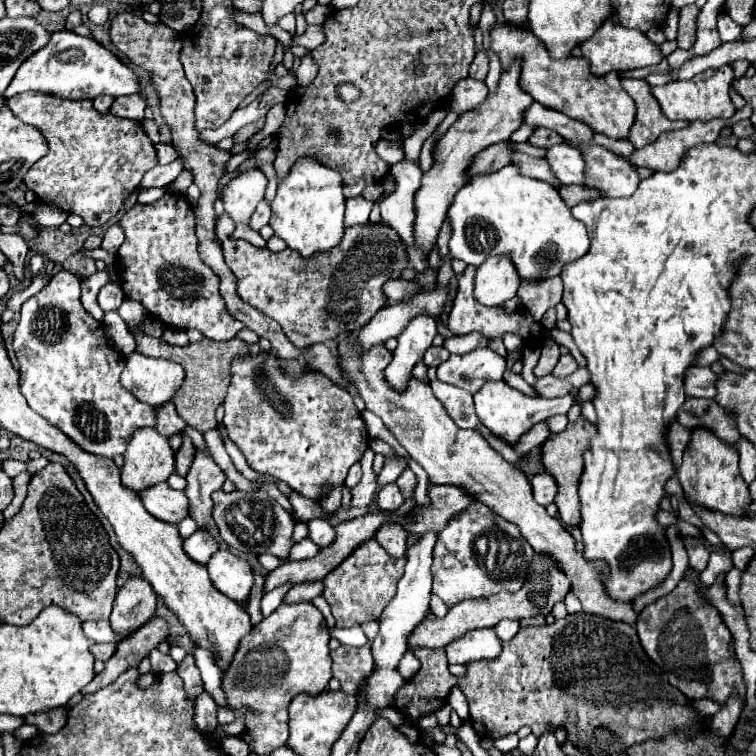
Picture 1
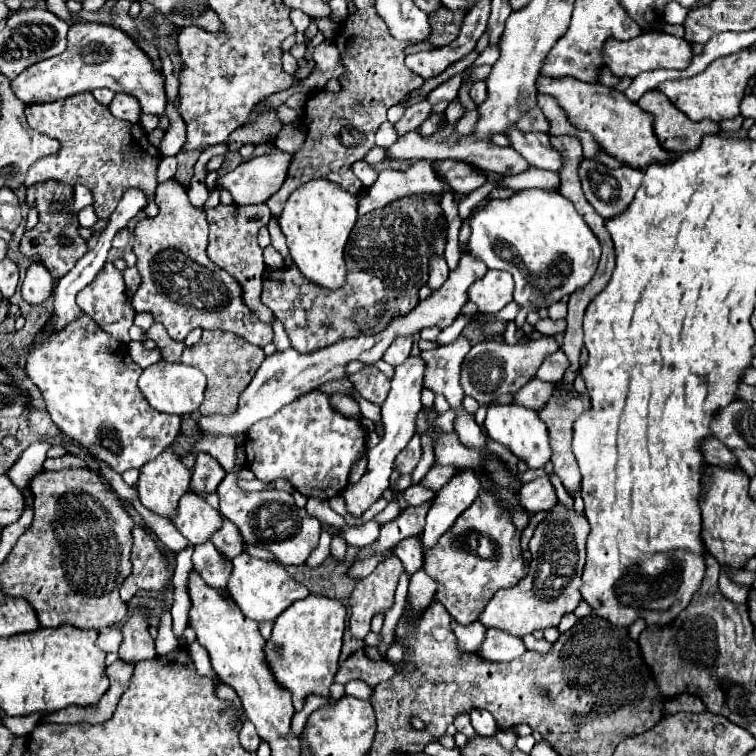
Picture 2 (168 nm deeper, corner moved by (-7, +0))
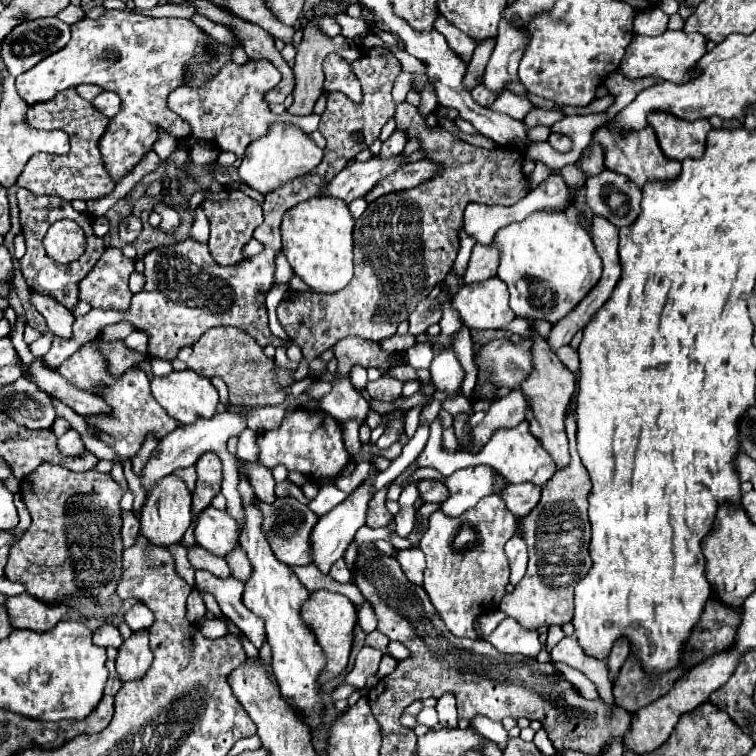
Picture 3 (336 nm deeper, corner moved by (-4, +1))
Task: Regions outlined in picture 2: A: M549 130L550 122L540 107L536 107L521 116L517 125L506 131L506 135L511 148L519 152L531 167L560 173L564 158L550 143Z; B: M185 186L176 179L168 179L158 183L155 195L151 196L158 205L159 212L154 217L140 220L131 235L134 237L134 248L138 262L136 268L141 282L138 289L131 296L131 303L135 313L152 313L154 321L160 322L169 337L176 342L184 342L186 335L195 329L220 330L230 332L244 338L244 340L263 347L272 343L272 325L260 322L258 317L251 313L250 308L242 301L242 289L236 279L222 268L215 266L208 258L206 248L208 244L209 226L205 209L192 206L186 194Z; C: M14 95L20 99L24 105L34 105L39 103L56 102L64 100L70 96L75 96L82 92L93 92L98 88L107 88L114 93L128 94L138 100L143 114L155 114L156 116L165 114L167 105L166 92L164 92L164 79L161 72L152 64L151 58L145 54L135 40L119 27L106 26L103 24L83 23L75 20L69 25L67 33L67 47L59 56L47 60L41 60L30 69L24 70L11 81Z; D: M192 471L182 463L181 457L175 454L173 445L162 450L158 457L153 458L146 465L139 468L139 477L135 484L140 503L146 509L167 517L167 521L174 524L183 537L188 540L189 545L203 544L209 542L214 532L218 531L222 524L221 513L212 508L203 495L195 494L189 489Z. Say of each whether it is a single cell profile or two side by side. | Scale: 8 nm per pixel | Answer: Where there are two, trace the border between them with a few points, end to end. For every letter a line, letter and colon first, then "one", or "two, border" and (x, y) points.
A: two, border (517, 125), (524, 132), (542, 131), (548, 133)
B: one
C: one
D: two, border (189, 489), (180, 497), (176, 508), (167, 517)

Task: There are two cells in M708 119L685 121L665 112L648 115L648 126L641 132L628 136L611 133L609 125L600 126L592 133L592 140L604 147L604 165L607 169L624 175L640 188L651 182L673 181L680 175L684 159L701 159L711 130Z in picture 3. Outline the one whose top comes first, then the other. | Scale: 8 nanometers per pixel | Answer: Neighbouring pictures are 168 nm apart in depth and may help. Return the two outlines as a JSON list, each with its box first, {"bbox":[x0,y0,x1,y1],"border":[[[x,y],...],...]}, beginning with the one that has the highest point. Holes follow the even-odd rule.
[{"bbox":[648,112,711,160],"border":[[[665,112],[648,115],[648,126],[655,131],[659,147],[669,160],[701,159],[711,130],[708,119],[685,121]]]},{"bbox":[592,125,682,188],"border":[[[609,125],[600,126],[592,133],[592,140],[598,141],[604,147],[605,167],[614,173],[626,176],[640,188],[651,182],[673,181],[681,173],[682,162],[665,157],[659,147],[655,131],[650,126],[641,132],[628,133],[628,136],[611,133]]]}]

